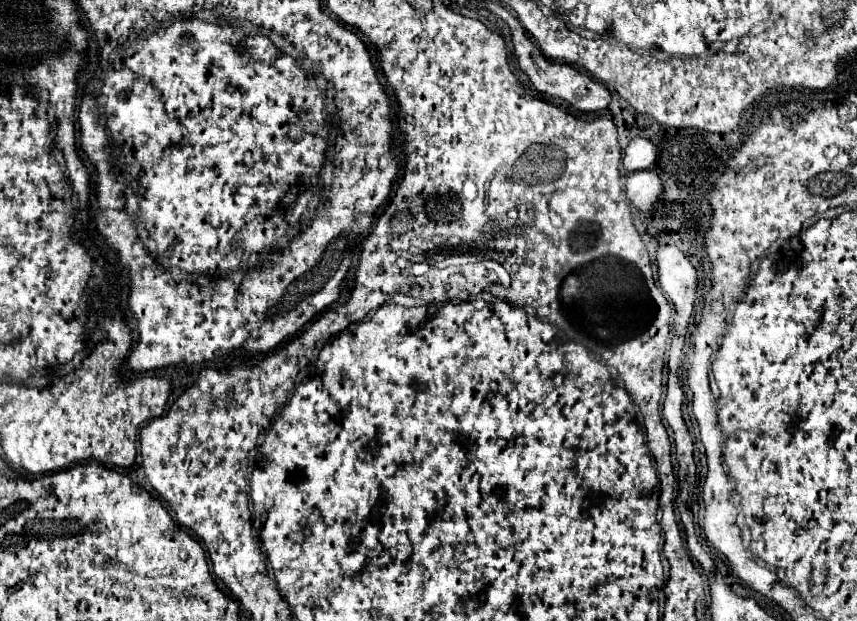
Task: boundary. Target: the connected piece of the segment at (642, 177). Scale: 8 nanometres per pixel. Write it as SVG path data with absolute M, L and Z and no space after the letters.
M634 171L626 177L624 191L628 195L628 201L640 211L640 213L652 213L654 205L664 195L662 179L652 171Z

